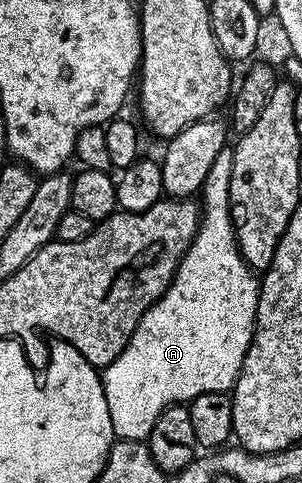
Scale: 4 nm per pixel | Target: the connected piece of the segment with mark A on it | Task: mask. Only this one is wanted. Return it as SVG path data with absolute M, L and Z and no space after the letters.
M225 148L221 151L221 155L217 155L217 159L213 159L213 167L209 167L209 175L205 179L201 190L201 224L193 243L189 247L189 251L185 251L185 255L177 267L175 278L169 283L166 291L149 307L149 311L145 311L145 315L141 315L141 319L137 323L129 343L121 351L121 355L117 355L117 359L113 359L113 363L109 363L102 370L105 403L109 403L109 419L113 419L113 431L120 441L146 442L147 436L153 431L153 423L157 423L157 415L161 415L161 411L165 411L170 405L190 403L193 398L202 393L230 393L235 388L235 381L239 378L239 372L241 371L241 363L249 351L251 340L255 334L260 278L257 276L256 270L245 263L245 259L239 254L239 248L237 247L235 228L231 222L231 212L229 211L229 179L232 175L233 152L230 148Z

